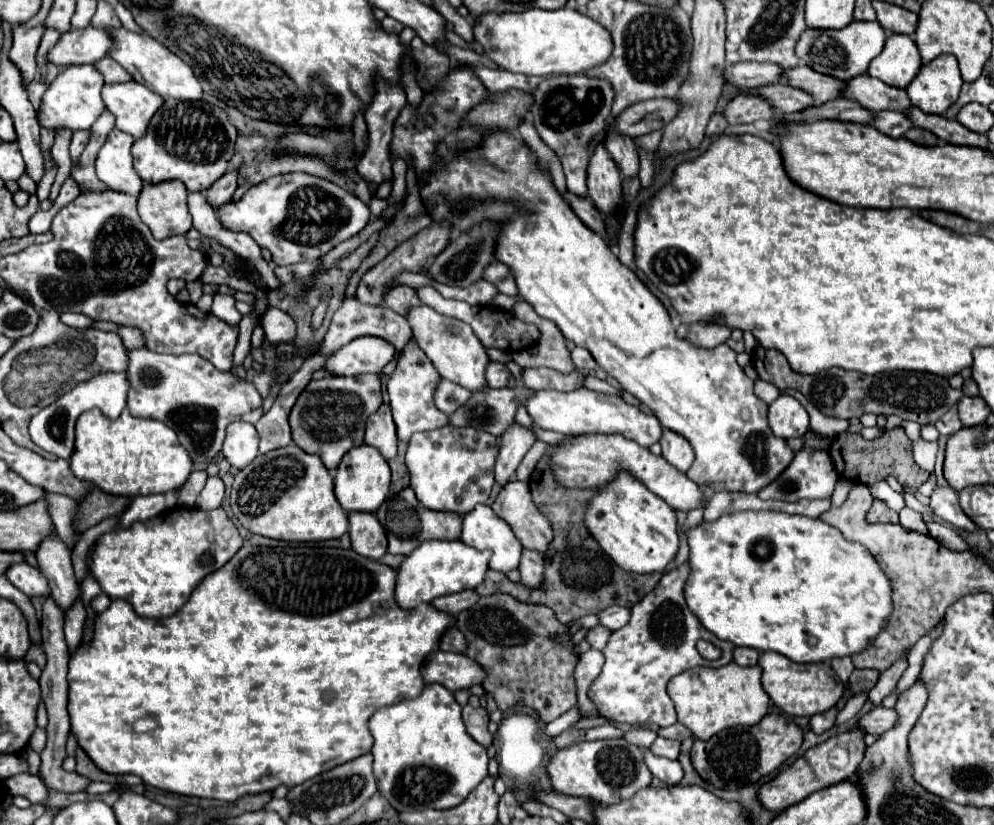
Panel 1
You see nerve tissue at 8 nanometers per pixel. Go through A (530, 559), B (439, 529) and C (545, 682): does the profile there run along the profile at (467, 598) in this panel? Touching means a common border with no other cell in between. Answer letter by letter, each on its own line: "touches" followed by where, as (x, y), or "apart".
A: apart
B: apart
C: touches (468, 608)

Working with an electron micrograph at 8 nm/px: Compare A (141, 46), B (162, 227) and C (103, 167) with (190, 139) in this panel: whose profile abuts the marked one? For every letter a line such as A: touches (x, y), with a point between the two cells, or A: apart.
A: touches (184, 100)
B: touches (169, 179)
C: touches (132, 163)

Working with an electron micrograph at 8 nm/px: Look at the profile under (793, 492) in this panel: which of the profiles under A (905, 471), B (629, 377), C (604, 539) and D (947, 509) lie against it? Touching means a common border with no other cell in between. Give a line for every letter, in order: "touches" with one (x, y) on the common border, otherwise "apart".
A: touches (833, 463)
B: touches (779, 476)
C: apart
D: apart

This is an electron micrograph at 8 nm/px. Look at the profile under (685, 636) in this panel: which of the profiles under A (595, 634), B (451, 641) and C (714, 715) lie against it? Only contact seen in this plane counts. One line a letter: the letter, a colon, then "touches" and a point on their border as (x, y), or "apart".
A: touches (608, 641)
B: apart
C: touches (684, 671)

